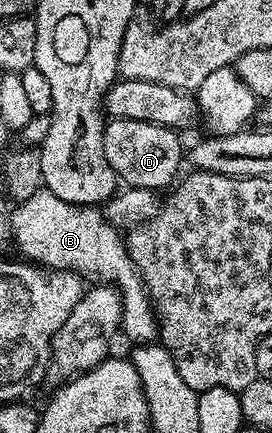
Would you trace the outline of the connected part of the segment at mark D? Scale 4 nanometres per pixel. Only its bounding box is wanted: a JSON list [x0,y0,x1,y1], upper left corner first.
[103,119,185,192]

